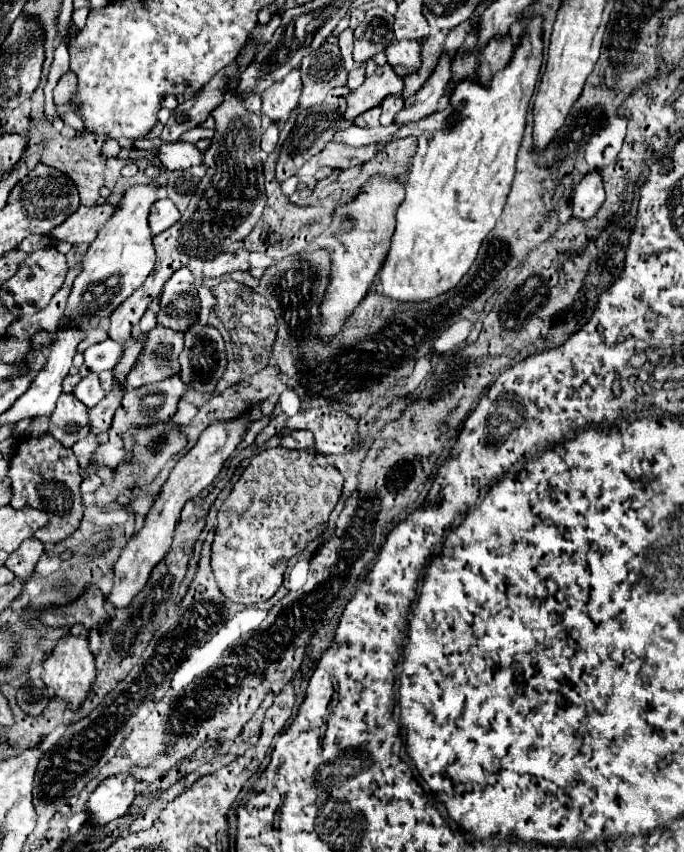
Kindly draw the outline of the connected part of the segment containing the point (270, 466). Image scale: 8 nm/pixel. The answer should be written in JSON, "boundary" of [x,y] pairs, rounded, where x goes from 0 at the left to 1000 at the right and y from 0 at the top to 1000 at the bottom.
{"boundary":[[[393,526],[367,538],[367,545],[358,549],[338,580],[320,596],[314,634],[308,641],[308,667],[314,681],[326,697],[341,707],[376,709],[393,704],[414,683],[420,657],[437,653],[440,646],[478,620],[481,601],[490,596],[501,573],[501,559],[478,540],[475,533],[461,526],[423,528],[423,526]]]}

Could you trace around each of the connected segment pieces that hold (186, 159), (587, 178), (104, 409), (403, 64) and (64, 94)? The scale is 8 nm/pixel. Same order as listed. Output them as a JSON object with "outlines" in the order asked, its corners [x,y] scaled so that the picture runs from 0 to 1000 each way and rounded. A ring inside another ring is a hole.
{"outlines":[[[[256,167],[256,169],[235,169],[232,174],[232,190],[238,188],[241,200],[259,200],[259,197],[279,197],[285,192],[294,192],[291,188],[291,176],[285,169],[276,167]],[[238,174],[238,178],[235,178]]],[[[867,200],[852,207],[852,211],[838,223],[838,254],[858,258],[873,251],[885,235],[879,202]]],[[[165,453],[165,458],[156,462],[156,469],[151,467],[142,477],[130,481],[132,508],[142,511],[159,505],[180,462],[183,462],[183,455]]],[[[575,47],[563,56],[563,66],[566,66],[566,75],[572,75],[580,87],[592,89],[592,87],[601,87],[613,80],[615,54],[604,47]]],[[[104,82],[86,92],[80,108],[77,108],[80,122],[98,122],[104,117],[104,110],[110,108],[110,96],[113,96],[113,92],[110,92],[110,87],[104,87]]]]}

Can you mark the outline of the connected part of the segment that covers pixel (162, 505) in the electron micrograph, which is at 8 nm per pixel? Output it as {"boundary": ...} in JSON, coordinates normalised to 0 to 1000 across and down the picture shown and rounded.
{"boundary":[[[358,486],[355,491],[349,491],[349,495],[314,495],[314,500],[306,500],[291,519],[270,533],[262,538],[262,542],[256,545],[256,549],[250,552],[244,566],[238,568],[235,577],[230,580],[224,594],[218,596],[215,606],[212,606],[212,615],[209,620],[186,636],[186,641],[180,643],[174,657],[165,664],[168,671],[168,685],[162,697],[156,700],[156,707],[171,711],[171,714],[183,714],[194,700],[212,690],[212,683],[224,669],[224,664],[247,648],[250,636],[253,636],[253,624],[262,610],[262,601],[268,596],[268,592],[285,582],[291,582],[323,554],[326,542],[338,535],[338,531],[346,526],[346,521],[352,519],[358,505],[364,500],[364,486]]]}

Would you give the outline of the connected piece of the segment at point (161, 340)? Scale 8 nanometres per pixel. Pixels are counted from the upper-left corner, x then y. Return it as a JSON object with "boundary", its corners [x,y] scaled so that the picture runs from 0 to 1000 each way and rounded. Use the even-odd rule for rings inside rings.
{"boundary":[[[227,383],[212,399],[212,406],[194,430],[194,441],[186,441],[189,455],[203,455],[218,448],[232,448],[262,437],[262,413],[268,394],[250,385]]]}

